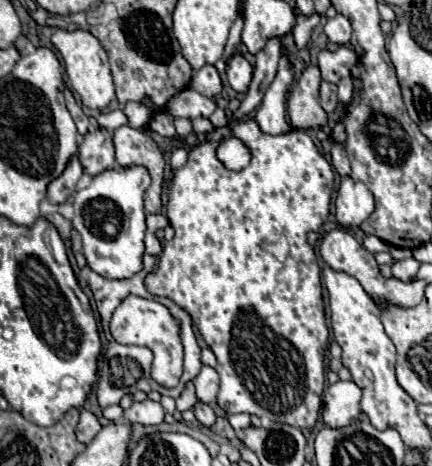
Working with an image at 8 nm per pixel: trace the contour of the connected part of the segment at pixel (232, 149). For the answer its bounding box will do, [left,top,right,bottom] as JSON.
[216,136,252,170]

